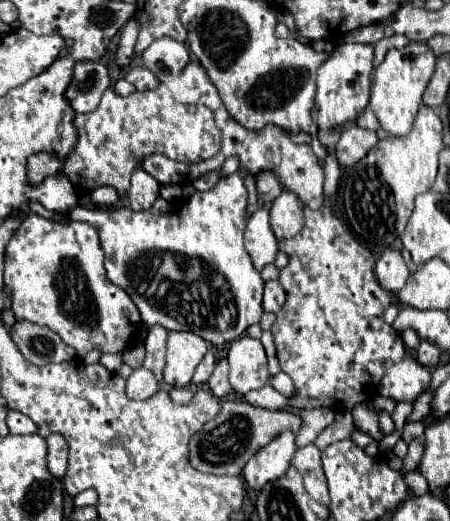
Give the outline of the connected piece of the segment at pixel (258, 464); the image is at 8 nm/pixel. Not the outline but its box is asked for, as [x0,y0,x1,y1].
[243,431,295,491]

